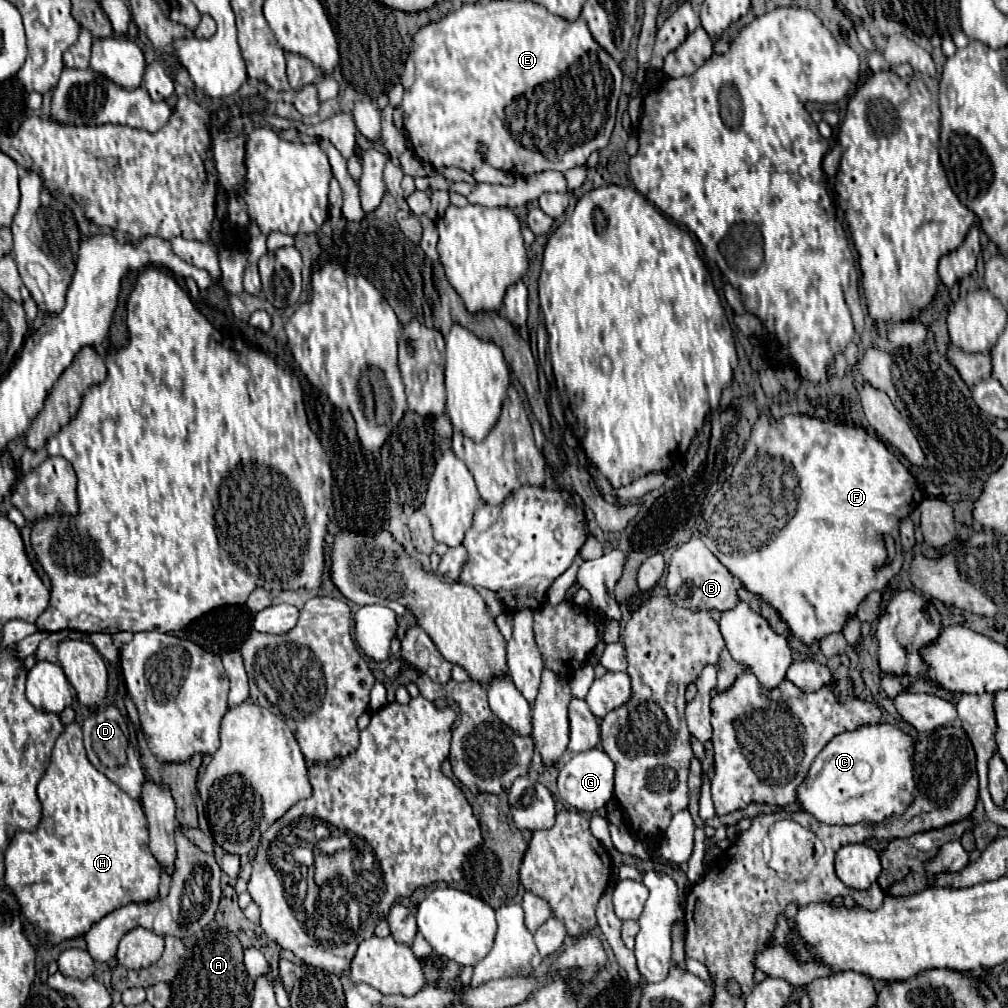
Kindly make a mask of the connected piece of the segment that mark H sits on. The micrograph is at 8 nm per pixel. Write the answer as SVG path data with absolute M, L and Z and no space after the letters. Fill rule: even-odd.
M78 723L66 725L66 731L56 739L56 745L52 749L52 761L46 769L46 773L42 775L40 783L38 783L38 797L42 803L42 821L38 825L36 831L16 831L14 839L10 841L8 849L6 849L6 885L14 891L14 895L18 897L22 911L26 915L26 919L36 927L36 931L40 931L42 935L46 935L48 941L52 943L60 943L78 935L84 935L90 931L90 927L94 923L98 923L104 915L112 913L114 909L132 903L132 901L152 901L158 897L158 881L160 881L160 865L156 861L156 857L150 853L148 849L148 823L144 817L144 811L140 807L140 803L136 799L132 799L128 793L124 793L116 783L112 783L104 773L100 773L86 757L84 745L82 745L82 727Z

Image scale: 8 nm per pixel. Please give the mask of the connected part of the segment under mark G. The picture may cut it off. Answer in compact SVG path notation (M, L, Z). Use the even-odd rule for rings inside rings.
M590 749L574 755L558 775L558 791L564 801L580 811L596 811L604 807L614 793L614 763L602 749Z

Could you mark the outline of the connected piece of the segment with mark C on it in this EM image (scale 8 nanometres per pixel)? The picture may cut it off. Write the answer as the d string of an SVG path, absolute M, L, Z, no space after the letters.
M866 723L854 731L836 735L812 763L808 777L798 789L798 803L804 811L828 825L852 825L852 823L884 823L892 815L902 815L914 799L914 739L890 723Z

